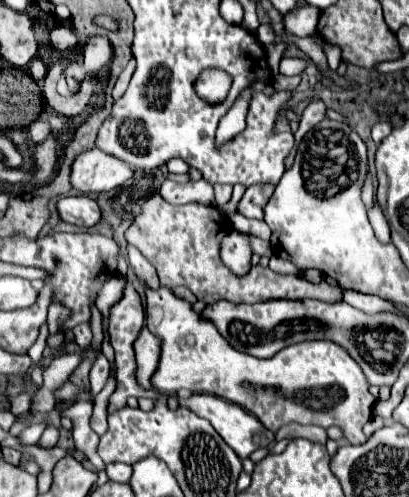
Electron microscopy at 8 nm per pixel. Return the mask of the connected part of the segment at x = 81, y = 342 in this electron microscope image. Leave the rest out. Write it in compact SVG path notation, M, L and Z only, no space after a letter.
M78 324L78 326L74 326L72 328L72 332L74 332L74 336L76 336L76 344L80 346L80 348L86 348L90 342L92 342L92 332L90 332L90 324Z

